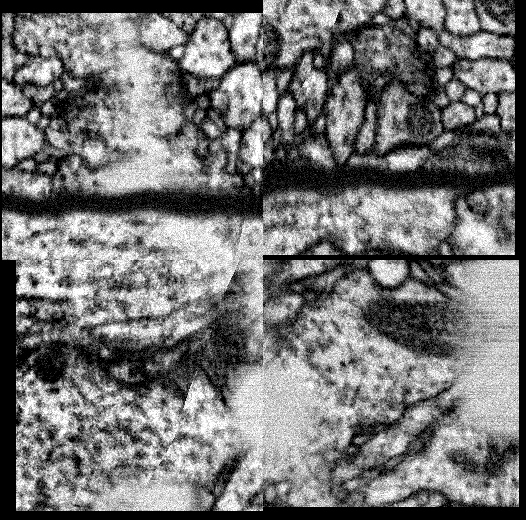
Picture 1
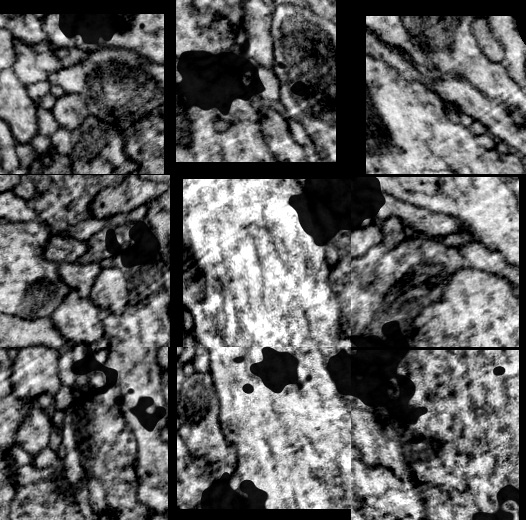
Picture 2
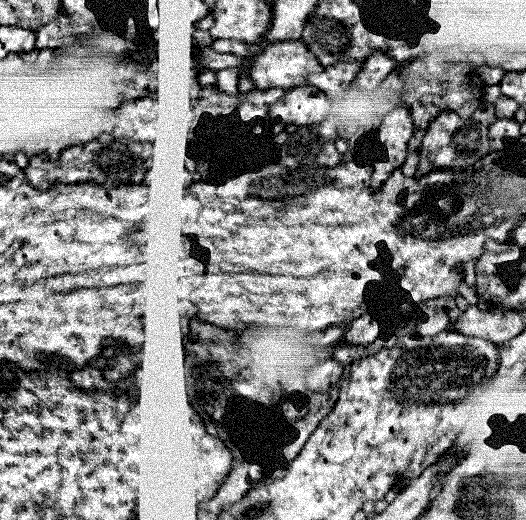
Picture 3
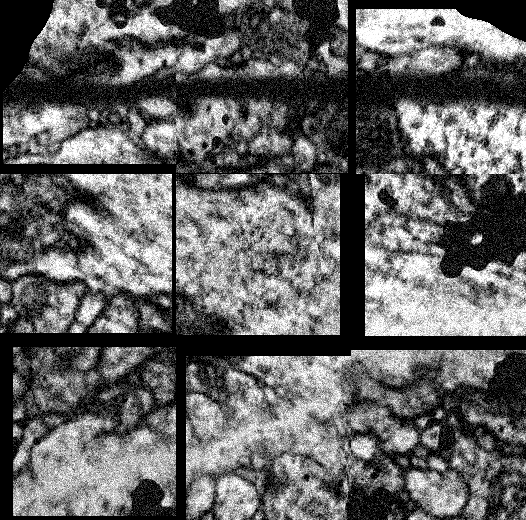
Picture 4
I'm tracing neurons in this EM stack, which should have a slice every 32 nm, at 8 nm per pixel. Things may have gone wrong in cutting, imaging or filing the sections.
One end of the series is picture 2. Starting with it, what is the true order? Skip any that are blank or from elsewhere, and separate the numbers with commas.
2, 3, 1, 4

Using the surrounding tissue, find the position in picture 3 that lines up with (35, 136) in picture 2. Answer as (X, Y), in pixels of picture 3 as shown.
(500, 93)

